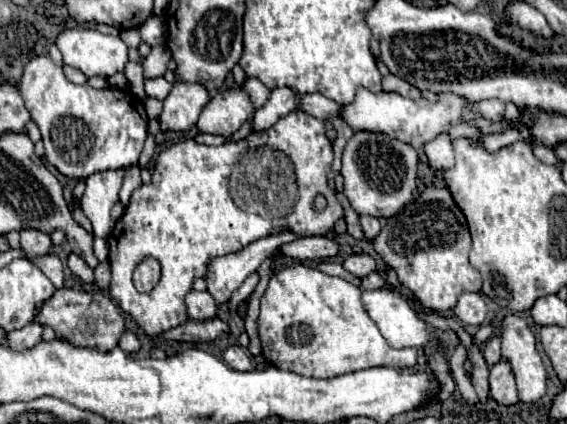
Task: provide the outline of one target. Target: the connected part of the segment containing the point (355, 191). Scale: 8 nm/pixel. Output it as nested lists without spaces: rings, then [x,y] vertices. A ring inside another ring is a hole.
[[[354,132],[342,156],[344,194],[358,214],[390,218],[412,200],[416,192],[416,170],[418,152],[410,144],[404,144],[382,132]]]

